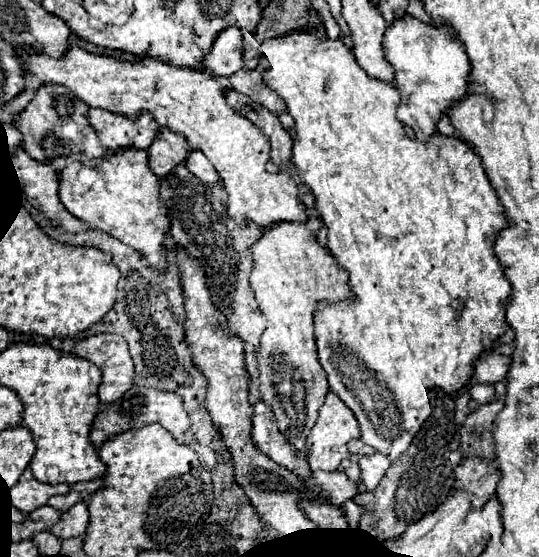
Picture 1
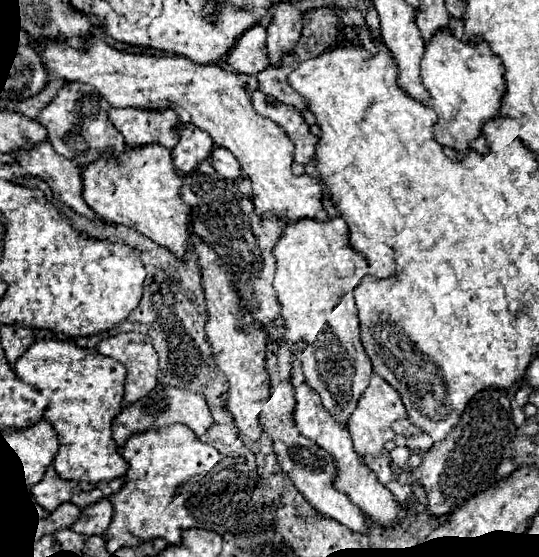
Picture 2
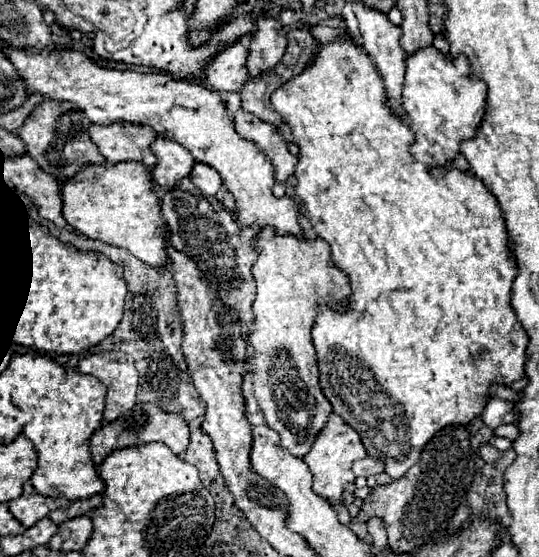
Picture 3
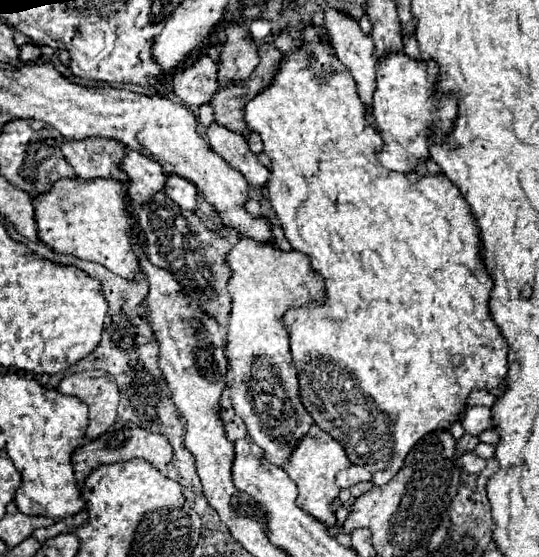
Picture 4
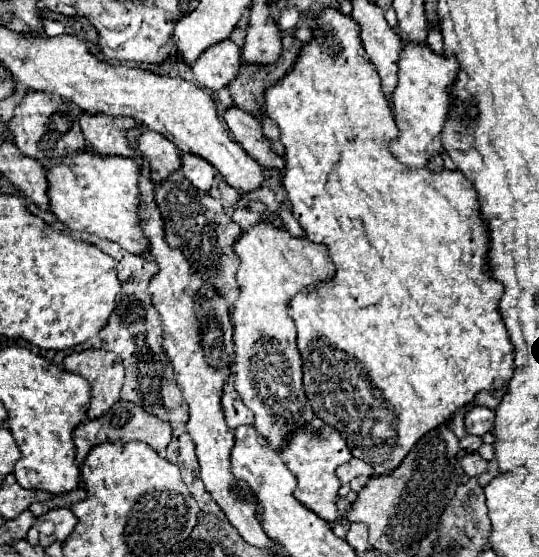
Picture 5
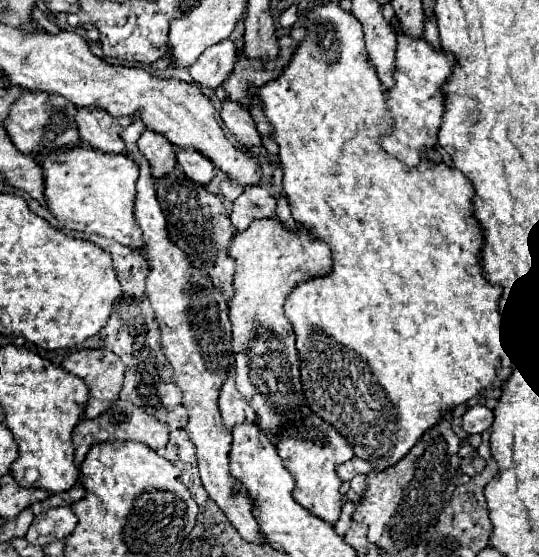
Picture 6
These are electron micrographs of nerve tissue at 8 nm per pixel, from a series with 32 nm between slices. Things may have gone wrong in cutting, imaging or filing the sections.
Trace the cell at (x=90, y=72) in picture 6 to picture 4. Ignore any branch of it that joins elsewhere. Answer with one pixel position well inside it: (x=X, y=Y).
(x=158, y=127)

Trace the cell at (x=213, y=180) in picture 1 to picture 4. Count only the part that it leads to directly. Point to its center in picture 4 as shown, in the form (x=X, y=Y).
(x=185, y=195)

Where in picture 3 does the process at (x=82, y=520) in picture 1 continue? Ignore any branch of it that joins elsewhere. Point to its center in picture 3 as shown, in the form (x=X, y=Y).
(x=81, y=529)

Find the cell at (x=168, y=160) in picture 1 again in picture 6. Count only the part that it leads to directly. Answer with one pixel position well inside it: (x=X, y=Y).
(x=162, y=155)

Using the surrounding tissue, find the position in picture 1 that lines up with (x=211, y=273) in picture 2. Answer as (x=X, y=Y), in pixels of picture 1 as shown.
(x=185, y=273)

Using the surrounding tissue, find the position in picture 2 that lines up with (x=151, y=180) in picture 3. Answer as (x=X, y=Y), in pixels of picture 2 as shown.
(x=168, y=161)

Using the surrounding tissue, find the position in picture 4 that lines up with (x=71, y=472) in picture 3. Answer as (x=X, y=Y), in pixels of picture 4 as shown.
(x=55, y=492)

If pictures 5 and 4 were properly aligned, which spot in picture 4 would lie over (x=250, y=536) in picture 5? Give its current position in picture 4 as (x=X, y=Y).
(x=254, y=548)

